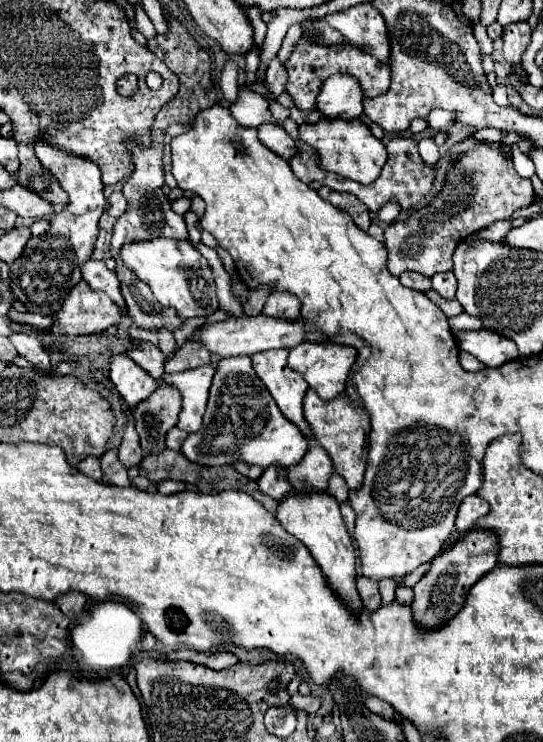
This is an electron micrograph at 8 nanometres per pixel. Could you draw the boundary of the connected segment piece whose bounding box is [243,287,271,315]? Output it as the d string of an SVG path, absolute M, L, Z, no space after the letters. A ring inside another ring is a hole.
M261 287L261 289L257 289L257 295L249 295L247 301L245 301L245 305L243 305L245 315L257 315L257 313L261 313L261 309L263 309L269 293L271 291L267 287Z

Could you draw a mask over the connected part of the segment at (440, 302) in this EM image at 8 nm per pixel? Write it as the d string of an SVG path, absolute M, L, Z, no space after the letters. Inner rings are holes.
M429 289L429 291L425 291L425 295L447 315L447 317L455 317L455 315L459 315L461 311L463 311L463 307L461 307L461 303L457 301L457 299L453 299L453 301L447 301L447 299L443 299L435 289Z

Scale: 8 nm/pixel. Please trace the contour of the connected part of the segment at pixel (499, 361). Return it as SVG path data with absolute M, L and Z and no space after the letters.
M489 329L457 331L455 339L457 339L457 345L461 351L471 353L487 367L501 367L503 363L519 357L519 349L513 339L503 337Z

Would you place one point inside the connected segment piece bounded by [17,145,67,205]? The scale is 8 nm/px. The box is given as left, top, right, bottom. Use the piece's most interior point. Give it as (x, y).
(31, 175)

